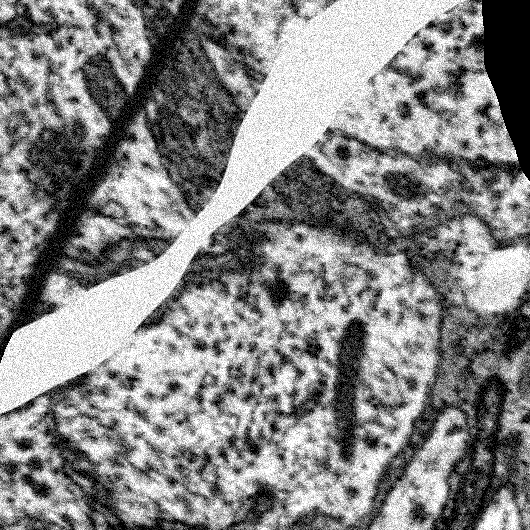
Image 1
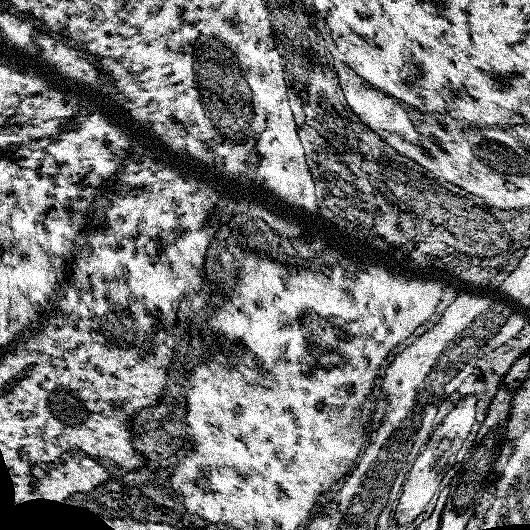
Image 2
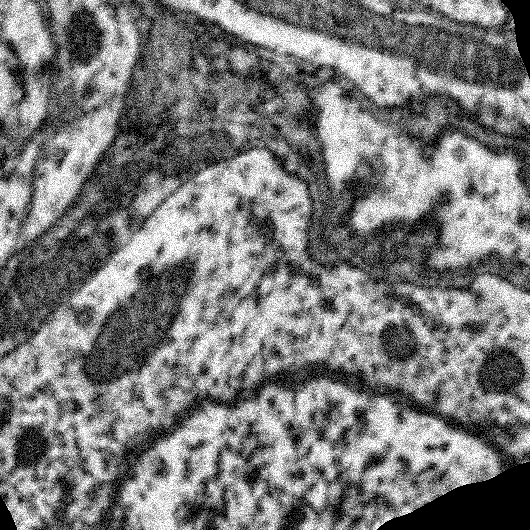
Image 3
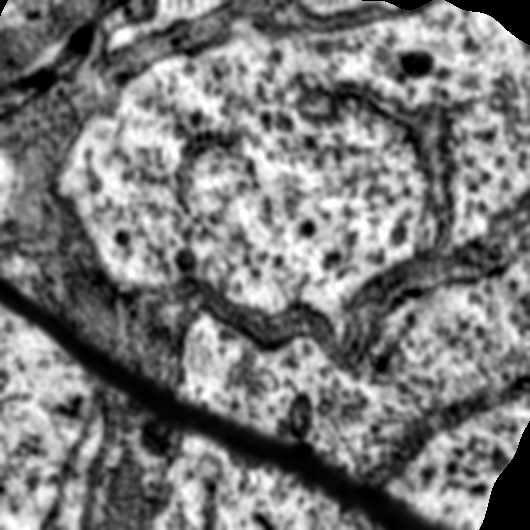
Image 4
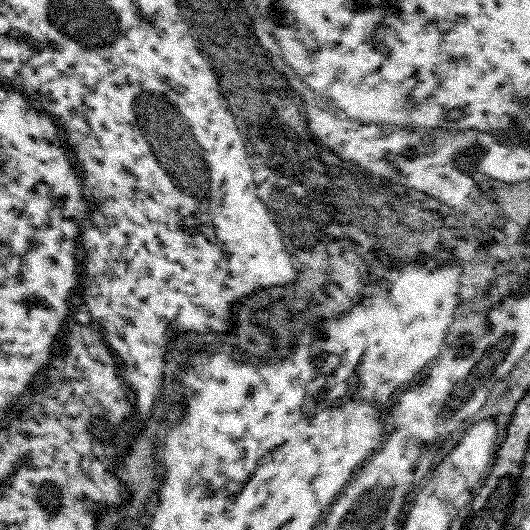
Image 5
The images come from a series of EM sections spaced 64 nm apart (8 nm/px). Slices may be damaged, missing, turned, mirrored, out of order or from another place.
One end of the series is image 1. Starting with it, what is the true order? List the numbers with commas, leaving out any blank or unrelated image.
1, 4, 5, 2, 3

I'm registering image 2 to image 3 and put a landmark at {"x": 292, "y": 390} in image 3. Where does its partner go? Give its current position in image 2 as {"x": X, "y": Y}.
{"x": 117, "y": 179}

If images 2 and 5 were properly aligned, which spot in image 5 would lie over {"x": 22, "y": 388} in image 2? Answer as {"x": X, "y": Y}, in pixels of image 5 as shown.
{"x": 12, "y": 485}

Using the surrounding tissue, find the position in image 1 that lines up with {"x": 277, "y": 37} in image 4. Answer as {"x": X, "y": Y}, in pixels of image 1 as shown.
{"x": 315, "y": 518}

